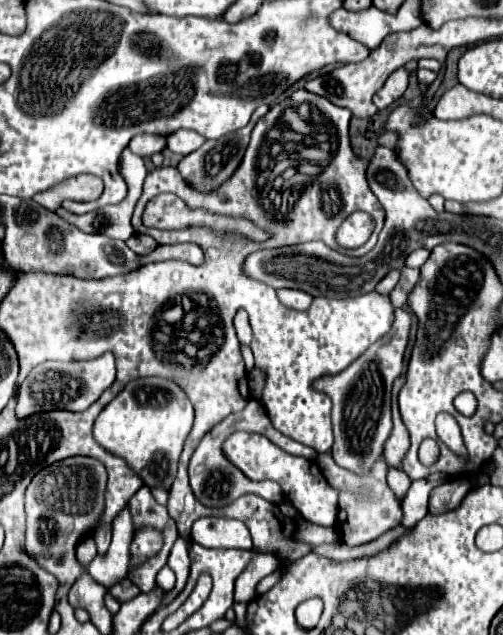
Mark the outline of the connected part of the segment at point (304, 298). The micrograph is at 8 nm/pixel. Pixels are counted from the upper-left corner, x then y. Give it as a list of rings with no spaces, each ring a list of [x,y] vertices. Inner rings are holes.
[[[277,290],[277,296],[287,308],[293,308],[293,310],[307,310],[313,300],[307,292],[301,292],[301,290]]]

